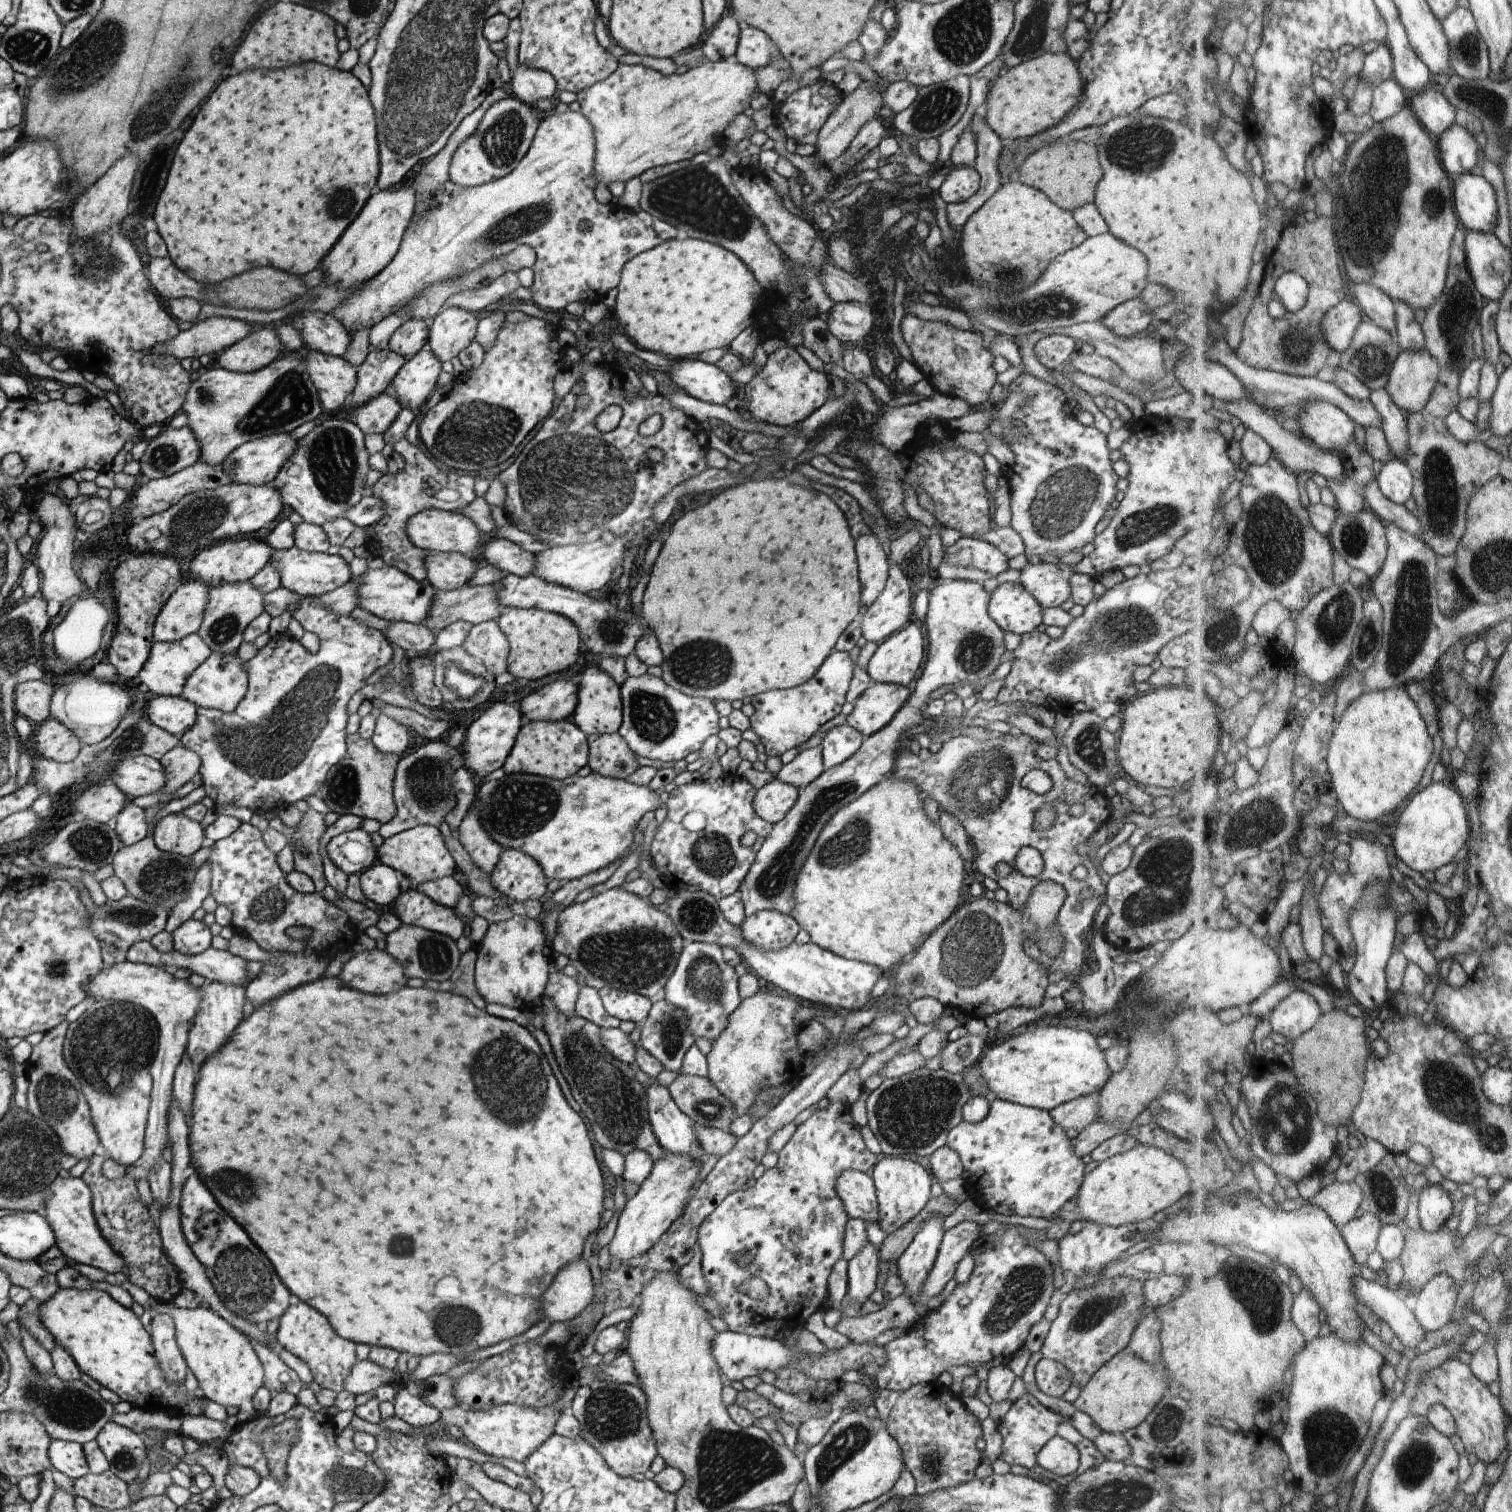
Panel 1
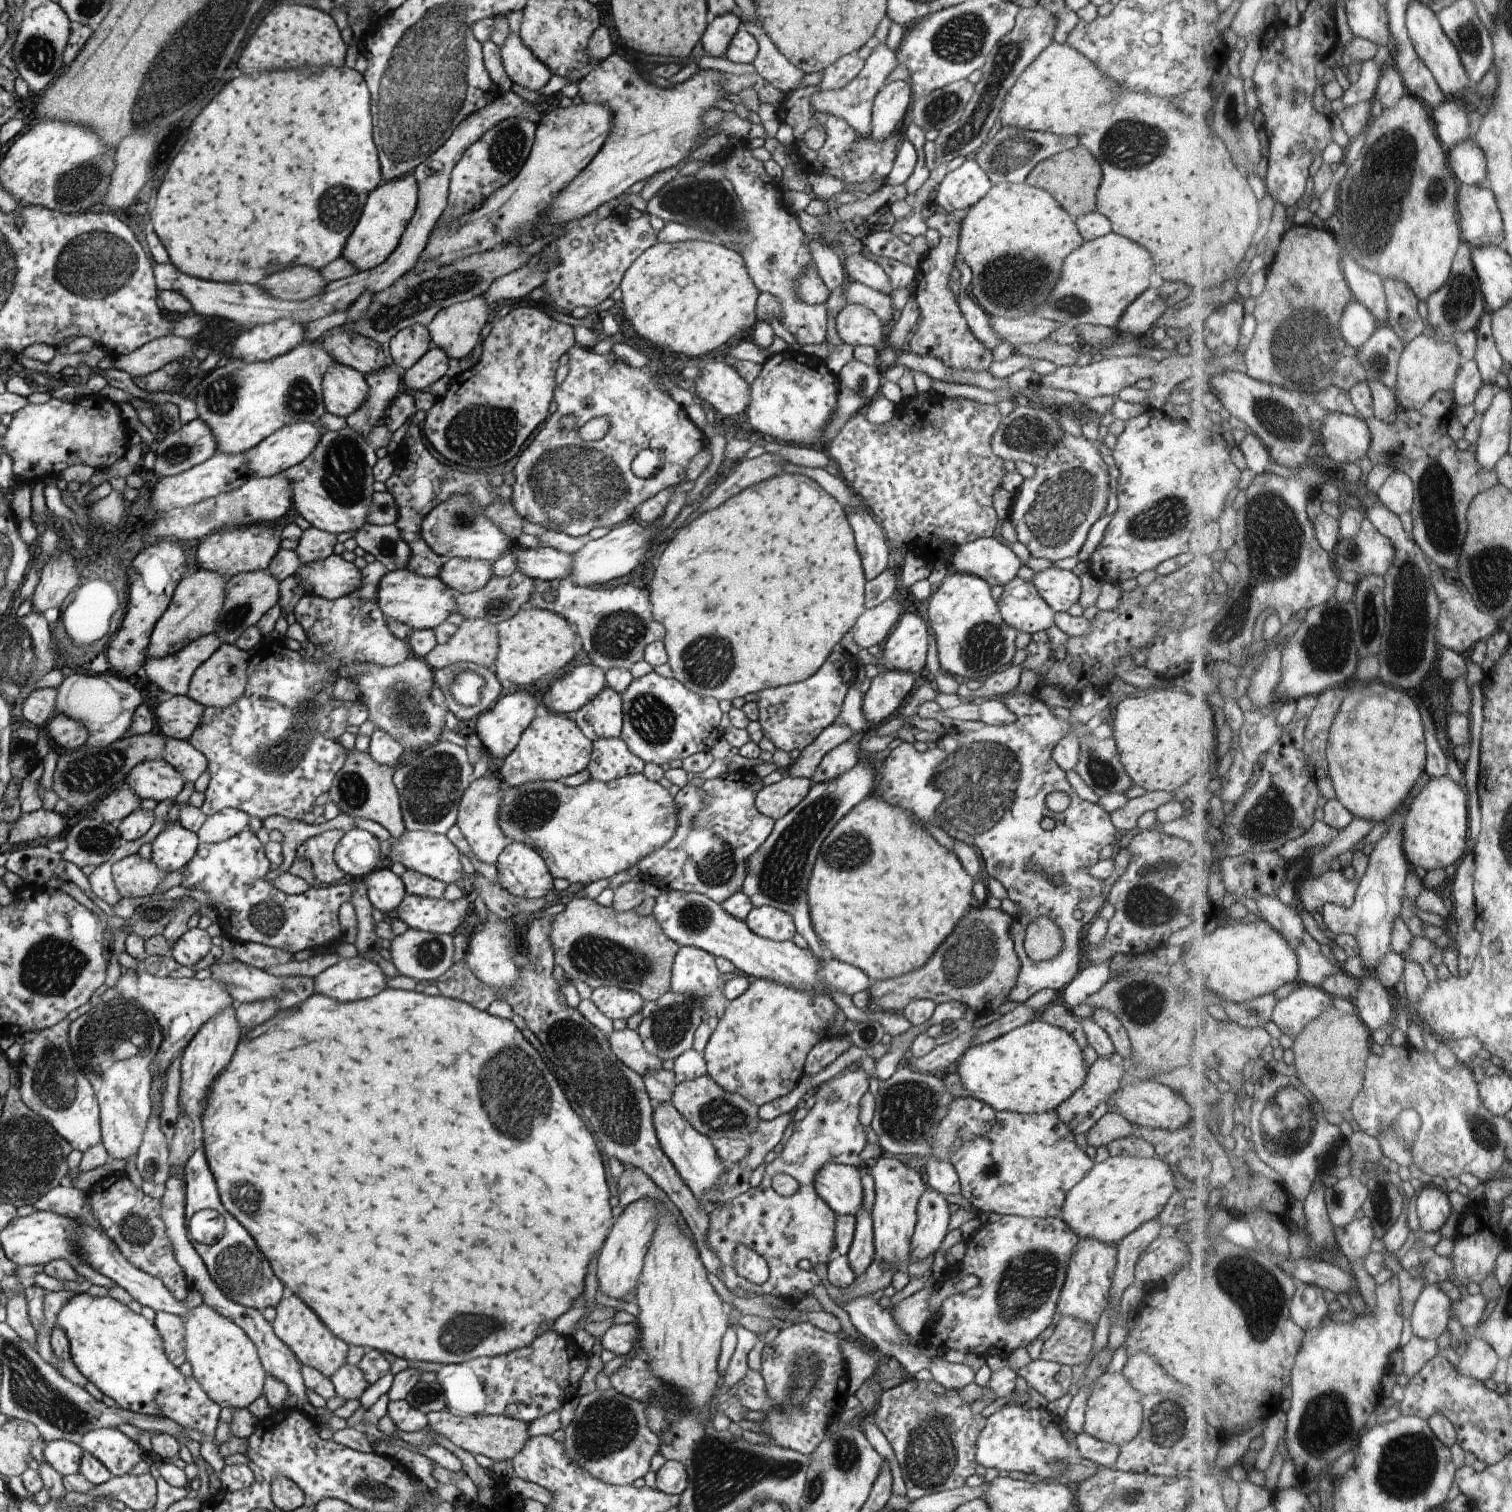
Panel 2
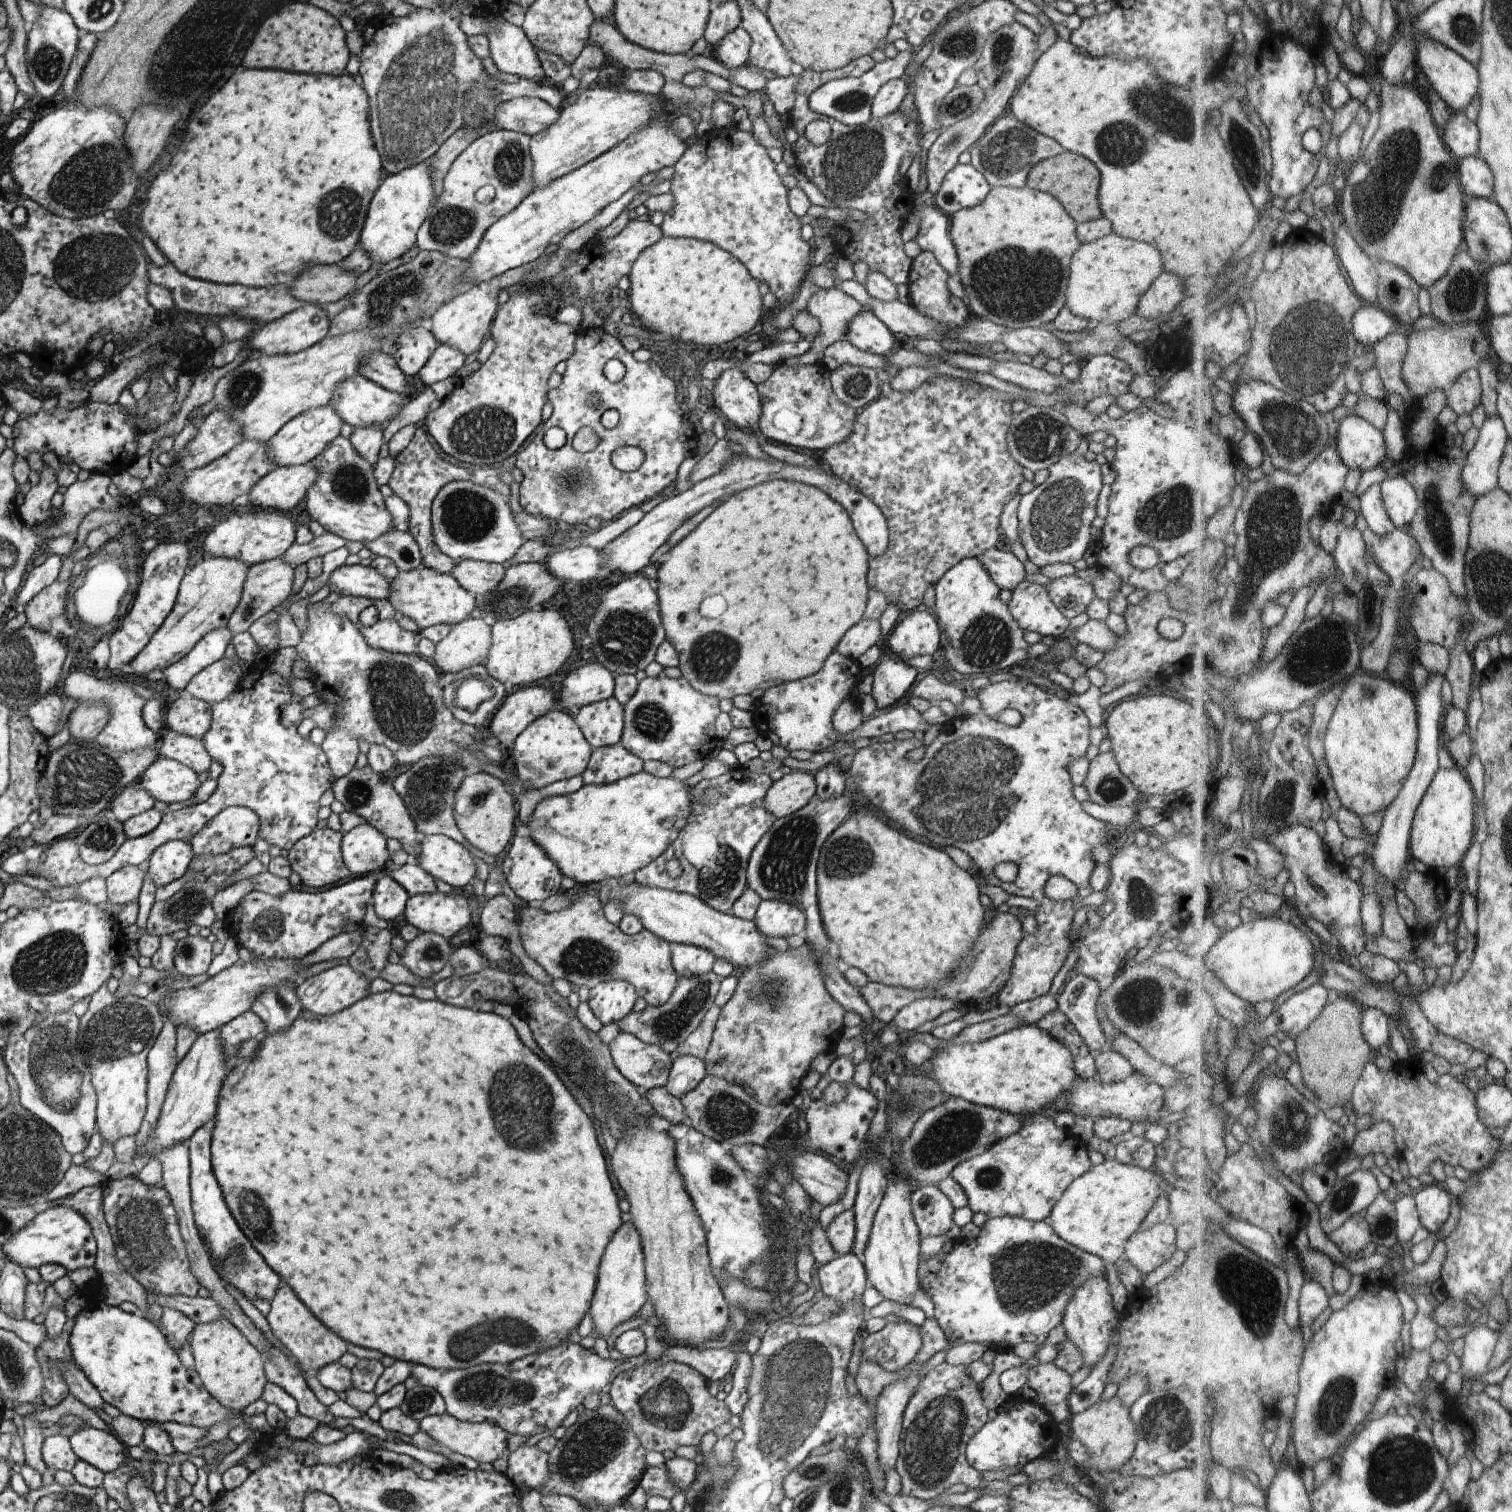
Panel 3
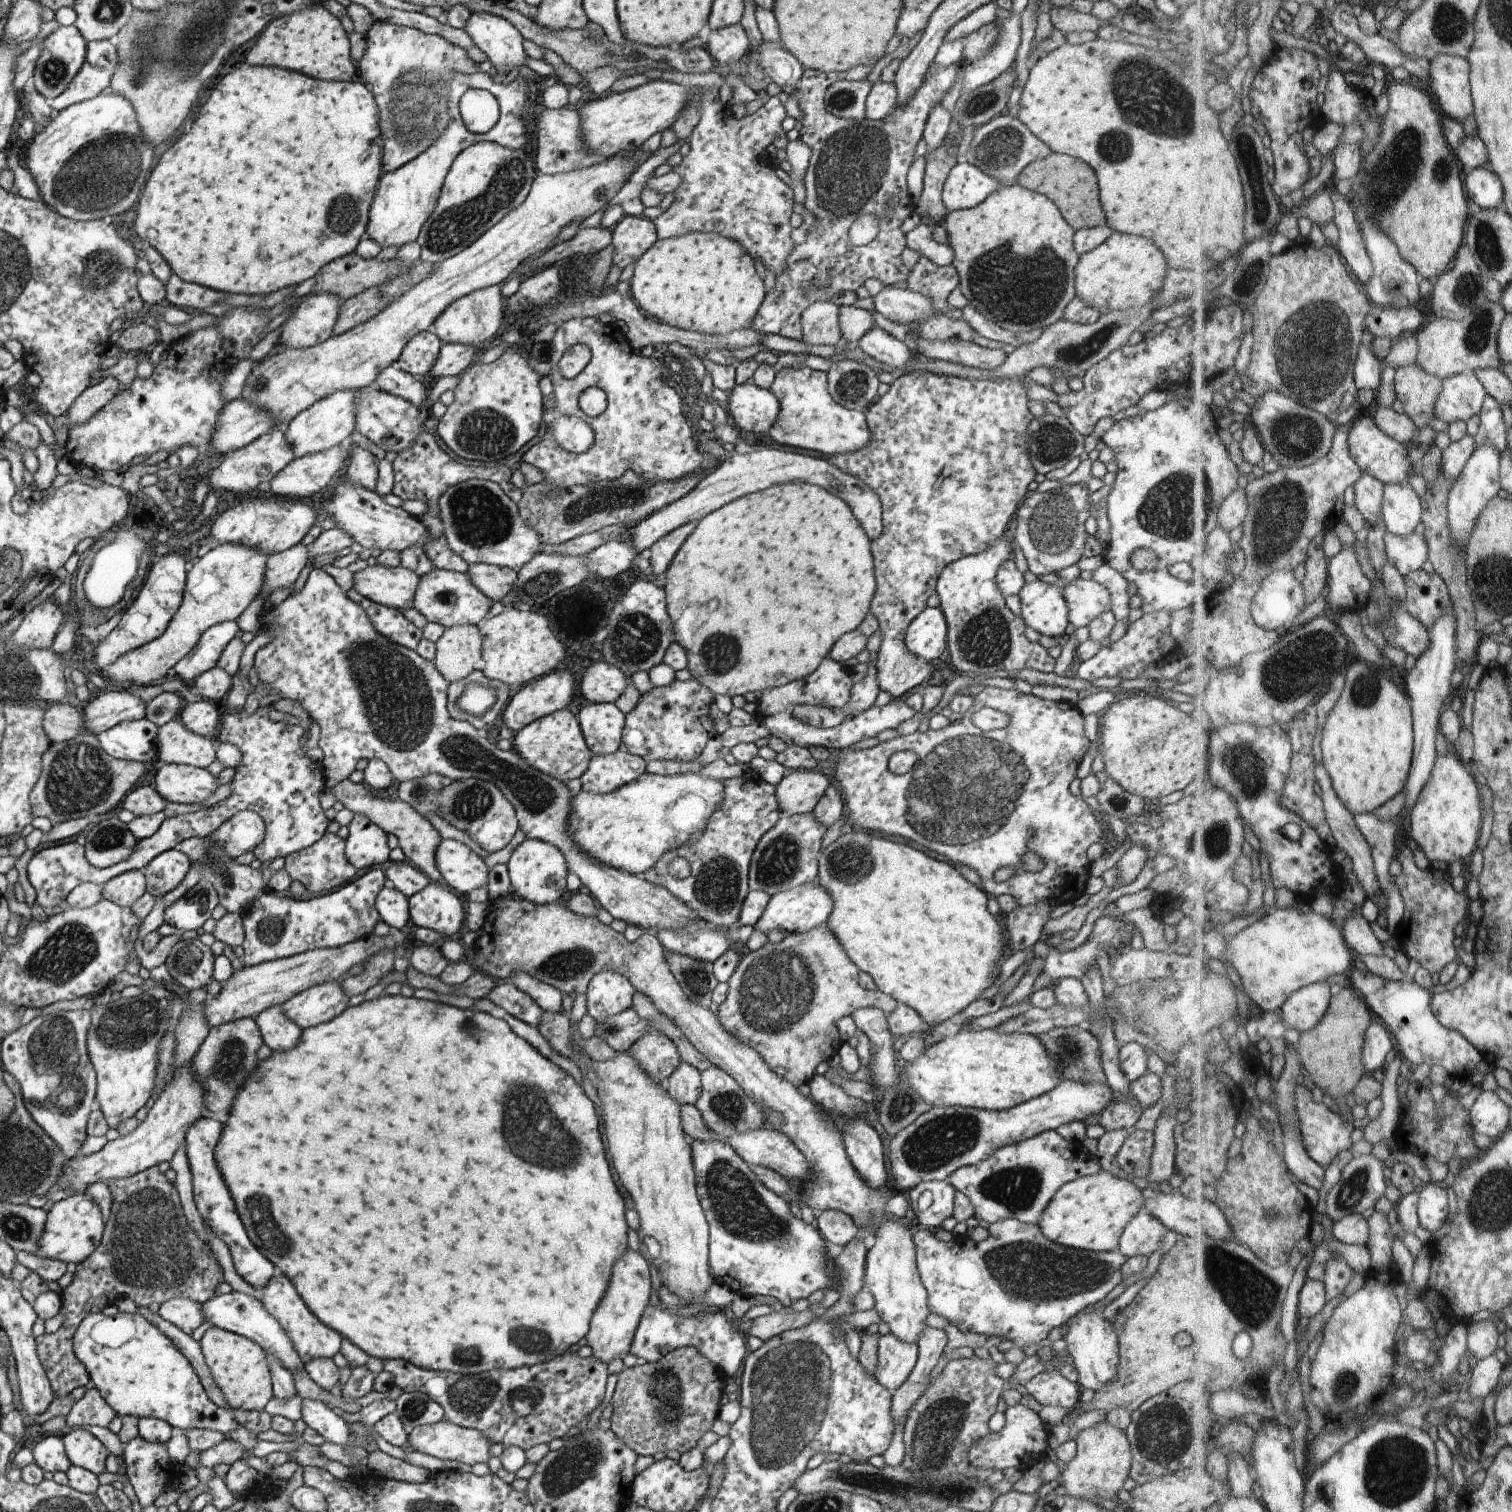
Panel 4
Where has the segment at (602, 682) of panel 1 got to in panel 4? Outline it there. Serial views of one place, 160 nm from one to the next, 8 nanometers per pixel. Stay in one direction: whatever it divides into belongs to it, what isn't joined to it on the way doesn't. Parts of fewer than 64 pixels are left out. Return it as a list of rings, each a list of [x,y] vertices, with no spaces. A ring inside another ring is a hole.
[[[615,703],[588,704],[576,717],[584,740],[594,755],[612,754],[623,747],[625,714]]]

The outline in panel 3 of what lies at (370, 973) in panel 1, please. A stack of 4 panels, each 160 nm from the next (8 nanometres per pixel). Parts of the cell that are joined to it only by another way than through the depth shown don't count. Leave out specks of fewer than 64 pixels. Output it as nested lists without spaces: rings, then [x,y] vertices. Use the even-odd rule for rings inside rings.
[[[337,965],[304,980],[297,988],[297,995],[304,1009],[331,1015],[367,997],[370,983],[355,967]]]

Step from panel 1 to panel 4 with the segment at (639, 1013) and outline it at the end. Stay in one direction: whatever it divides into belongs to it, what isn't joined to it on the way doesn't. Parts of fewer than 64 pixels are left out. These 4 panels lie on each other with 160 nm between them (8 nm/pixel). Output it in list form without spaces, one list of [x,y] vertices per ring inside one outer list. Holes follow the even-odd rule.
[[[602,971],[595,974],[587,986],[587,1013],[597,1020],[605,1021],[630,1008],[635,993],[634,985],[622,974]]]

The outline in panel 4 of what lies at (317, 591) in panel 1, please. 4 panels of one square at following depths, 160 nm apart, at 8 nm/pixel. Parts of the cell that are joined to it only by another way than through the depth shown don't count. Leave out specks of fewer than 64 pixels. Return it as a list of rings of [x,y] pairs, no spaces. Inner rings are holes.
[[[367,566],[353,574],[353,589],[364,598],[395,609],[410,609],[419,576],[402,566]]]

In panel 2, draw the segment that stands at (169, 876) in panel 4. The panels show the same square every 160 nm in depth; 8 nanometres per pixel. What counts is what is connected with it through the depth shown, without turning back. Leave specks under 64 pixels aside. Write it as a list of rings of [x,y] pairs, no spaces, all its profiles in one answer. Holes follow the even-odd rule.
[[[167,822],[152,842],[152,862],[171,873],[187,866],[198,853],[199,836],[186,830],[179,822]]]

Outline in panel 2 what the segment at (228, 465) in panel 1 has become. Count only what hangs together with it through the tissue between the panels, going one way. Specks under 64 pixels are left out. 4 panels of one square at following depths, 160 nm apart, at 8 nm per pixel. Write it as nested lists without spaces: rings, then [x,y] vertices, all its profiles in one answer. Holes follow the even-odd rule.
[[[298,422],[292,426],[286,426],[273,433],[271,437],[264,438],[264,441],[261,441],[258,446],[245,451],[243,454],[247,455],[252,474],[255,477],[277,476],[300,465],[300,462],[306,461],[315,452],[316,446],[320,444],[326,434],[326,429],[317,423],[319,422]]]

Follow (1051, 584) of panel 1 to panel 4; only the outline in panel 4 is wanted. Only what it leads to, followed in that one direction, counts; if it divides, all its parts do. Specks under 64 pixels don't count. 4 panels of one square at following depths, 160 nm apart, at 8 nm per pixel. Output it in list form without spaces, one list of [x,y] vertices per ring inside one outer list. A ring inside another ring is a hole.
[[[1075,578],[1062,588],[1071,628],[1088,627],[1102,612],[1111,608],[1108,589],[1094,579]]]

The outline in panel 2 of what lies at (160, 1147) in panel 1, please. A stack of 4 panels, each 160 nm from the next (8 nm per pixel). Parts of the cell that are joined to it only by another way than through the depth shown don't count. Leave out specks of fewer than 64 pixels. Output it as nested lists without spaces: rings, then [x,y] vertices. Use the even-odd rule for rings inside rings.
[[[130,969],[118,978],[115,987],[118,990],[119,997],[125,1000],[136,1000],[145,1010],[152,1012],[160,1026],[162,1044],[152,1063],[151,1071],[154,1076],[152,1104],[155,1103],[158,1106],[158,1114],[161,1114],[163,1110],[161,1101],[170,1061],[178,1058],[182,1054],[182,1050],[191,1045],[195,1035],[203,1029],[208,1021],[234,1006],[235,1000],[232,999],[232,994],[228,991],[228,988],[224,986],[224,982],[220,982],[219,979],[213,977],[206,980],[158,978],[158,976],[152,976],[148,972],[138,974],[138,972]]]

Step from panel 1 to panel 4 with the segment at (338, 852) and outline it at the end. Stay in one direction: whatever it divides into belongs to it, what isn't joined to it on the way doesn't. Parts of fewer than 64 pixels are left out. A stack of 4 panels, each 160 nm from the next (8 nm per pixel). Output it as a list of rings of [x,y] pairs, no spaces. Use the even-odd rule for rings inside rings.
[[[356,813],[348,825],[349,834],[345,839],[345,855],[356,870],[382,864],[389,859],[387,833],[368,820],[367,816]]]

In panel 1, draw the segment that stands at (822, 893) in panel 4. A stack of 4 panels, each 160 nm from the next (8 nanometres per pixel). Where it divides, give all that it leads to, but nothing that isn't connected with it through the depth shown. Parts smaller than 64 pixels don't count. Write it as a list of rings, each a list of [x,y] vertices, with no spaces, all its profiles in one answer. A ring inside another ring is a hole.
[[[758,911],[740,924],[743,937],[753,947],[777,951],[794,942],[799,924],[790,915],[778,911]]]

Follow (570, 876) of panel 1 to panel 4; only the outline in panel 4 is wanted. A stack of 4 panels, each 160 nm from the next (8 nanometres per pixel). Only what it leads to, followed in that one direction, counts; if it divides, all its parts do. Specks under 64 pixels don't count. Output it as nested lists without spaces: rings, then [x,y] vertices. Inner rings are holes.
[[[646,772],[612,792],[596,794],[581,790],[570,801],[567,833],[579,849],[599,863],[639,875],[651,869],[664,853],[676,851],[684,844],[698,841],[708,824],[711,814],[723,804],[723,780],[713,780],[698,773],[657,775]]]

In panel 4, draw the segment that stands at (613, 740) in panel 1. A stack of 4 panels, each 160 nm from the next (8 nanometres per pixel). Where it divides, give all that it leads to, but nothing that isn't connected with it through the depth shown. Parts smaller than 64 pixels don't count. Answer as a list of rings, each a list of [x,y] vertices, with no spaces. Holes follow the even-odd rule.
[[[624,747],[612,754],[593,755],[580,777],[581,788],[596,794],[612,792],[635,781],[647,770],[647,762]]]

